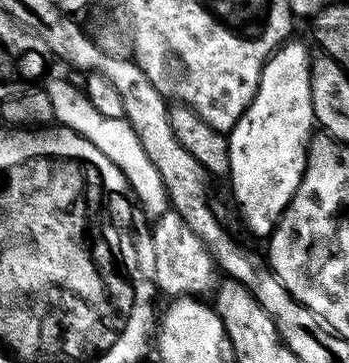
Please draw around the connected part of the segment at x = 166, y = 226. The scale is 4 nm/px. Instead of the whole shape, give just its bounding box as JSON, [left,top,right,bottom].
[151,210,217,298]

